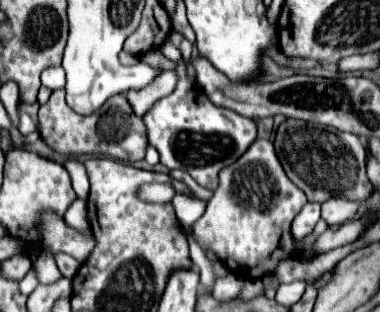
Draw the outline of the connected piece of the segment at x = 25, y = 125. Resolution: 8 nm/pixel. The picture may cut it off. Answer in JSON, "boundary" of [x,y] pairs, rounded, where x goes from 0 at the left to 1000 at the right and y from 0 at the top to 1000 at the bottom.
{"boundary":[[[47,346],[47,372],[53,372],[53,385],[47,385],[47,417],[53,417],[53,429],[79,429],[79,423],[89,423],[89,417],[95,417],[95,404],[89,404],[84,378],[79,378],[63,353],[53,353],[53,346]]]}

